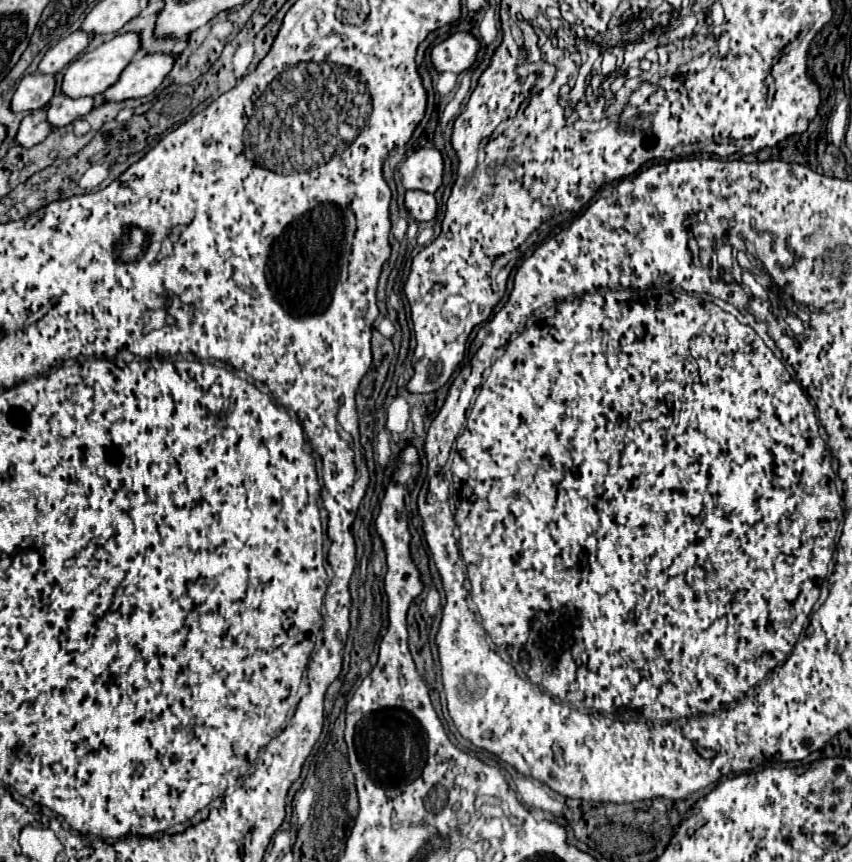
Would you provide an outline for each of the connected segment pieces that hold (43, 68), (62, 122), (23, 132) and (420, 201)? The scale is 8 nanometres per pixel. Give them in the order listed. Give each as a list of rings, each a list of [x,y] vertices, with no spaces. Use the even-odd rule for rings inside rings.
[[[81,30],[59,40],[51,50],[47,50],[43,60],[39,62],[39,72],[43,72],[43,74],[61,72],[69,62],[73,62],[85,50],[87,44],[89,44],[89,34],[85,34]]]
[[[59,96],[53,98],[49,102],[49,110],[47,110],[47,122],[53,128],[61,128],[71,124],[73,120],[85,116],[87,112],[93,110],[93,98],[67,98],[67,96]]]
[[[25,116],[23,122],[21,122],[21,126],[19,126],[19,132],[17,132],[17,136],[15,136],[15,142],[17,142],[19,146],[23,146],[23,148],[31,148],[31,146],[43,142],[49,132],[51,132],[51,126],[49,126],[47,122],[35,124],[35,122],[31,120],[31,116]]]
[[[409,190],[405,194],[405,206],[413,214],[417,222],[433,220],[437,214],[437,200],[433,194],[423,192],[423,190]]]

